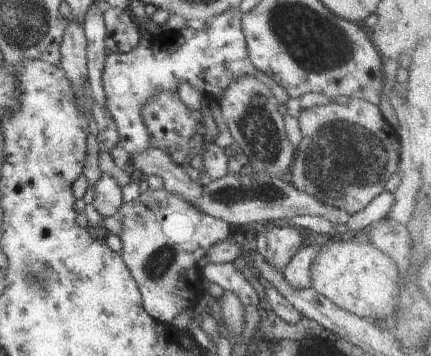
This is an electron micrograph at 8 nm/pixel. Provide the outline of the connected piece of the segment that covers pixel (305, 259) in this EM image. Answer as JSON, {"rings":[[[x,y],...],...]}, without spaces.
{"rings":[[[304,244],[303,249],[297,251],[293,259],[286,265],[282,271],[284,278],[289,282],[289,285],[296,290],[304,290],[312,287],[312,265],[316,253],[323,247]]]}

